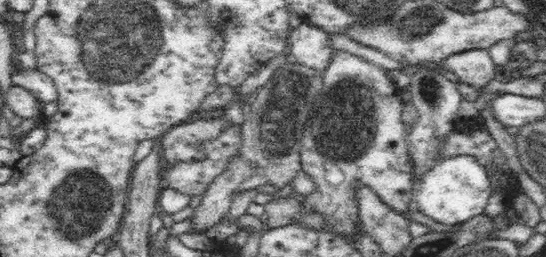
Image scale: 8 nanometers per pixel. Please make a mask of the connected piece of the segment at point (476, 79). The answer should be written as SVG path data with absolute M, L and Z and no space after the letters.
M475 49L449 56L443 61L442 67L455 73L460 81L483 89L489 81L495 79L496 63L485 49Z

